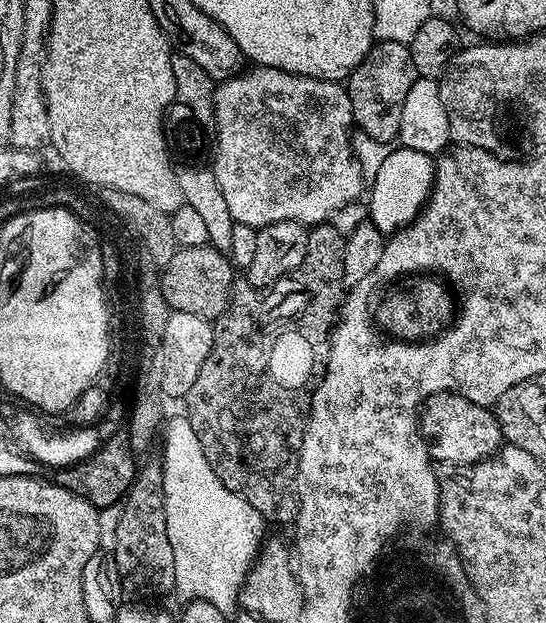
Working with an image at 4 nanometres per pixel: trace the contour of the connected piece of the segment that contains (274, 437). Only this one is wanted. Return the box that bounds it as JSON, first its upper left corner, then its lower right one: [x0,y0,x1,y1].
[186,223,346,525]

